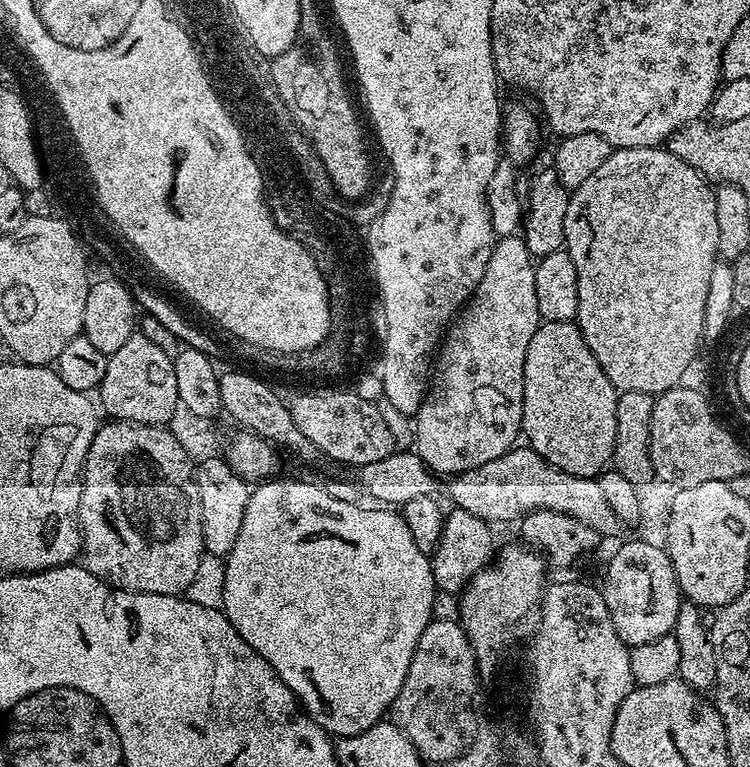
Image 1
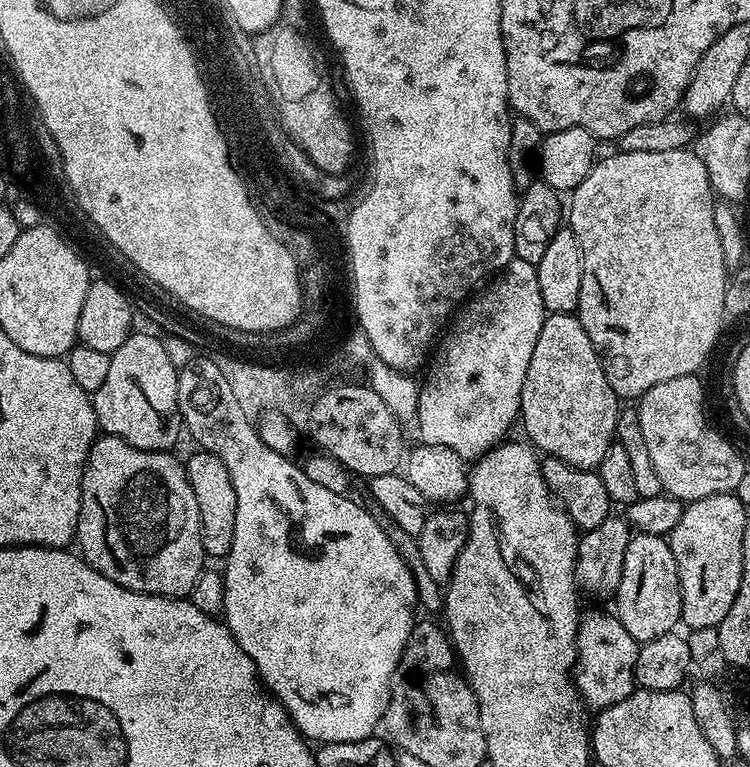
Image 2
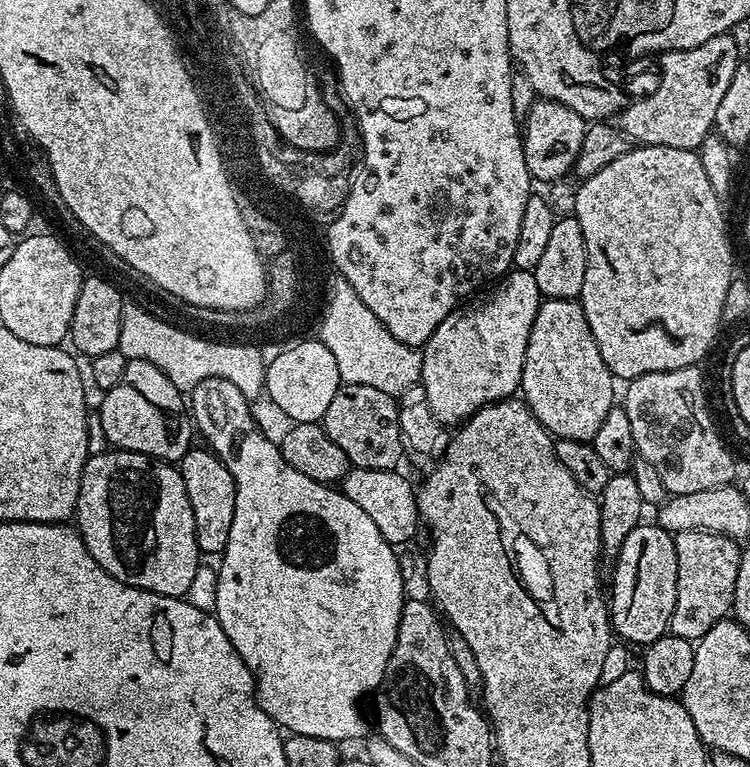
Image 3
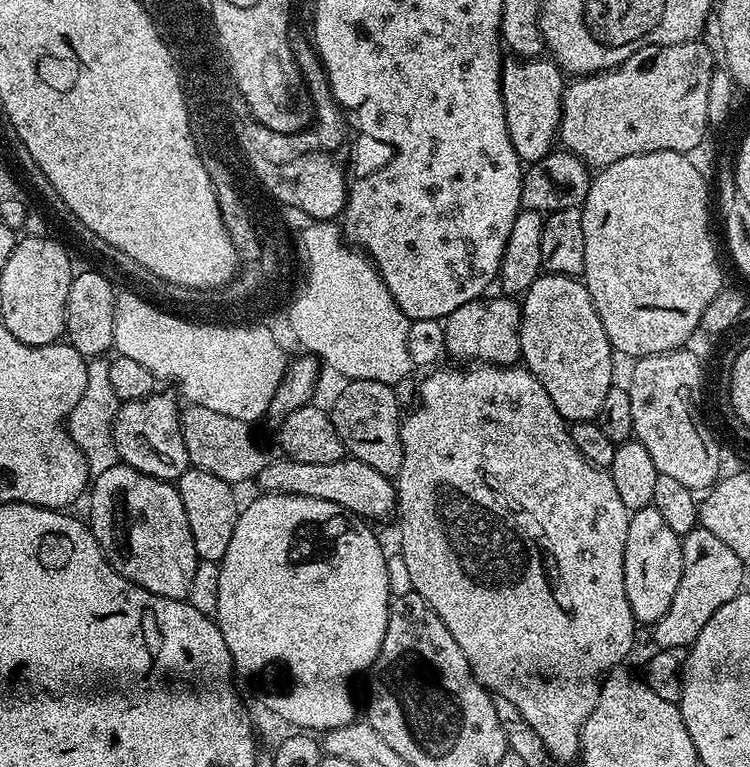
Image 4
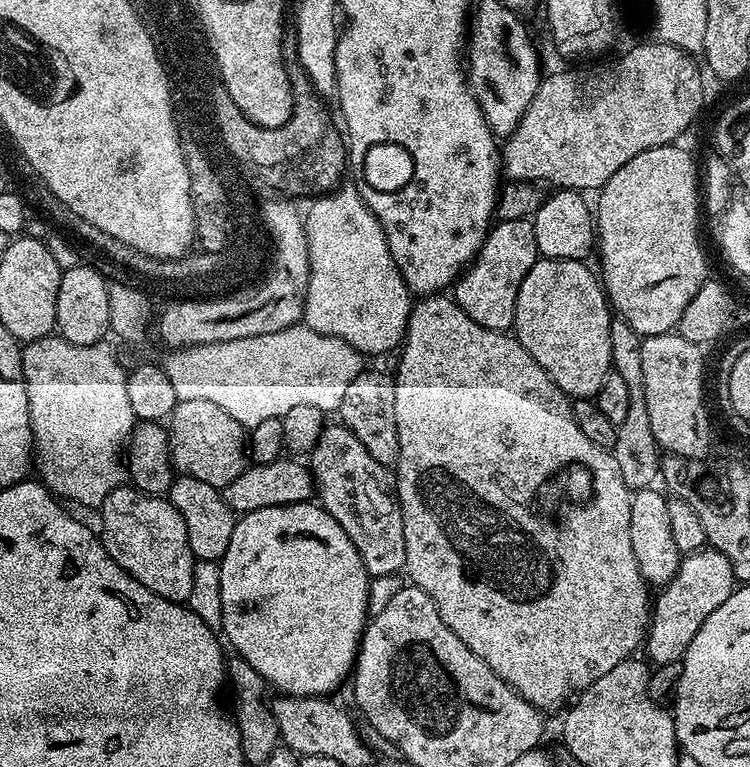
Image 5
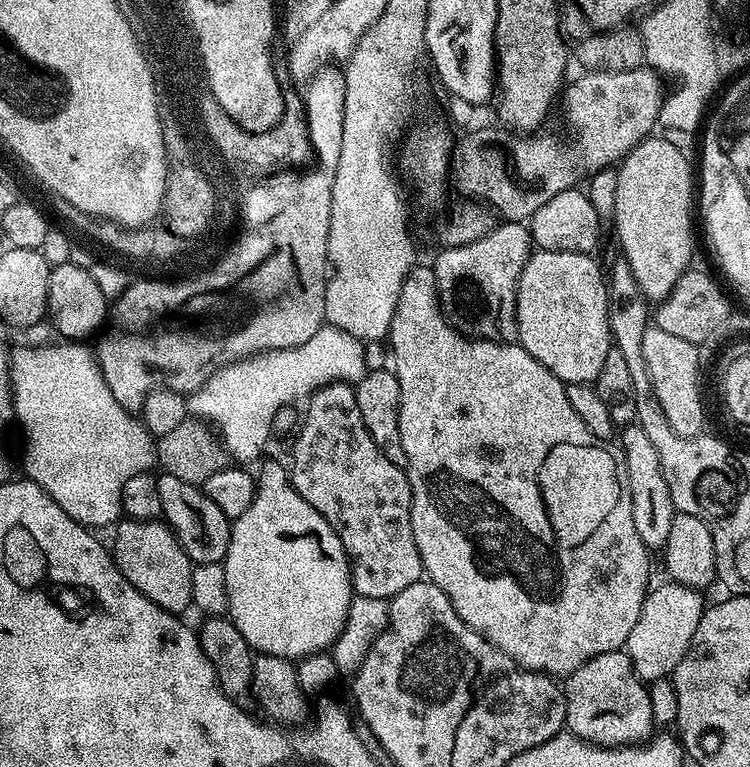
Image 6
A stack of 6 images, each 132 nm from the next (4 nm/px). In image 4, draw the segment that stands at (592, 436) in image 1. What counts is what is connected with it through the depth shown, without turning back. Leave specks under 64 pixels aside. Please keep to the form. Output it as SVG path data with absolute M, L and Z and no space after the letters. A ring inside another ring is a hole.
M553 272L541 274L523 293L520 304L520 360L523 367L534 373L542 386L546 386L550 402L554 402L558 414L566 422L596 419L602 410L602 401L614 386L612 356L612 343L606 338L606 330L602 330L602 318L598 318L598 310L594 310L590 290L583 279Z

